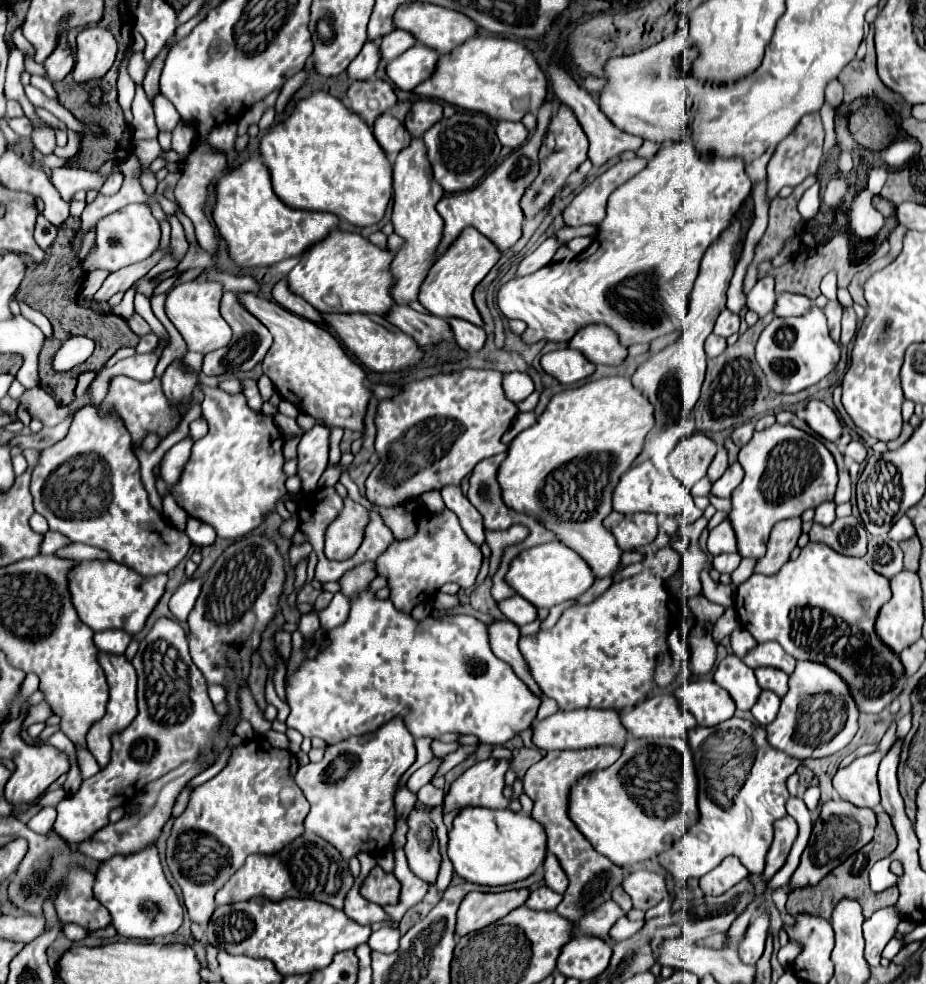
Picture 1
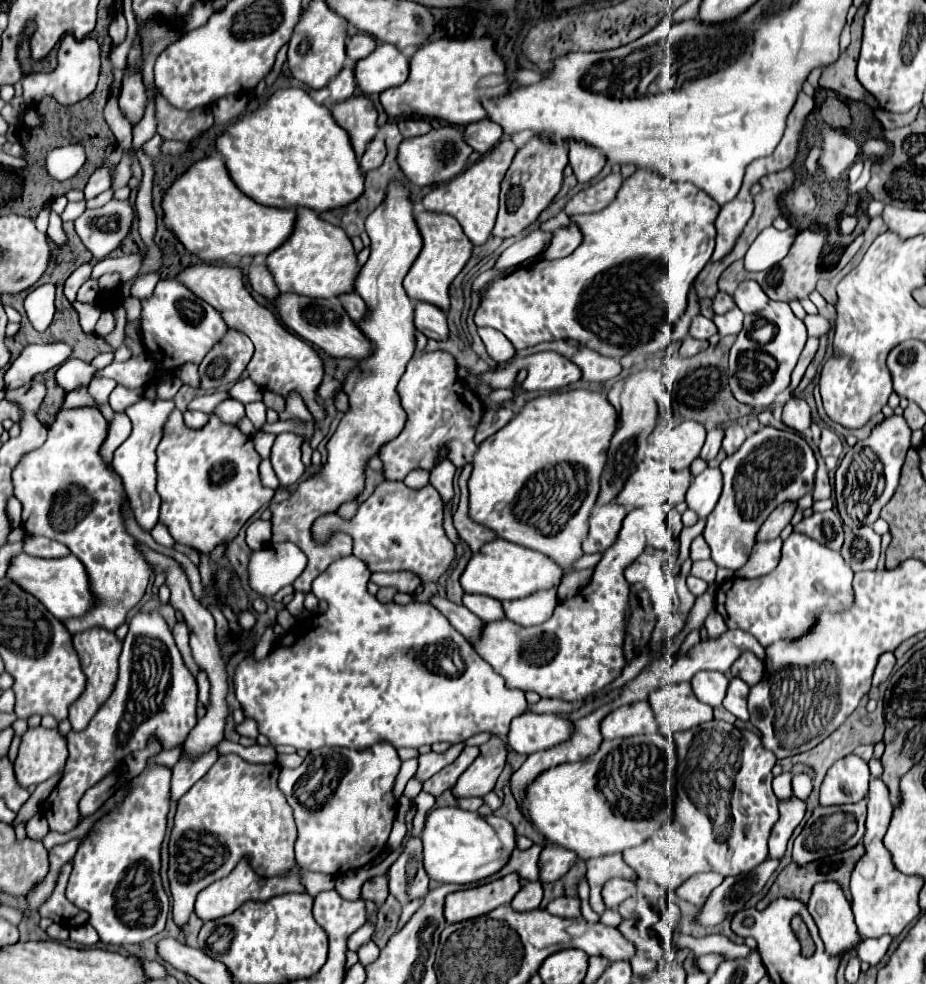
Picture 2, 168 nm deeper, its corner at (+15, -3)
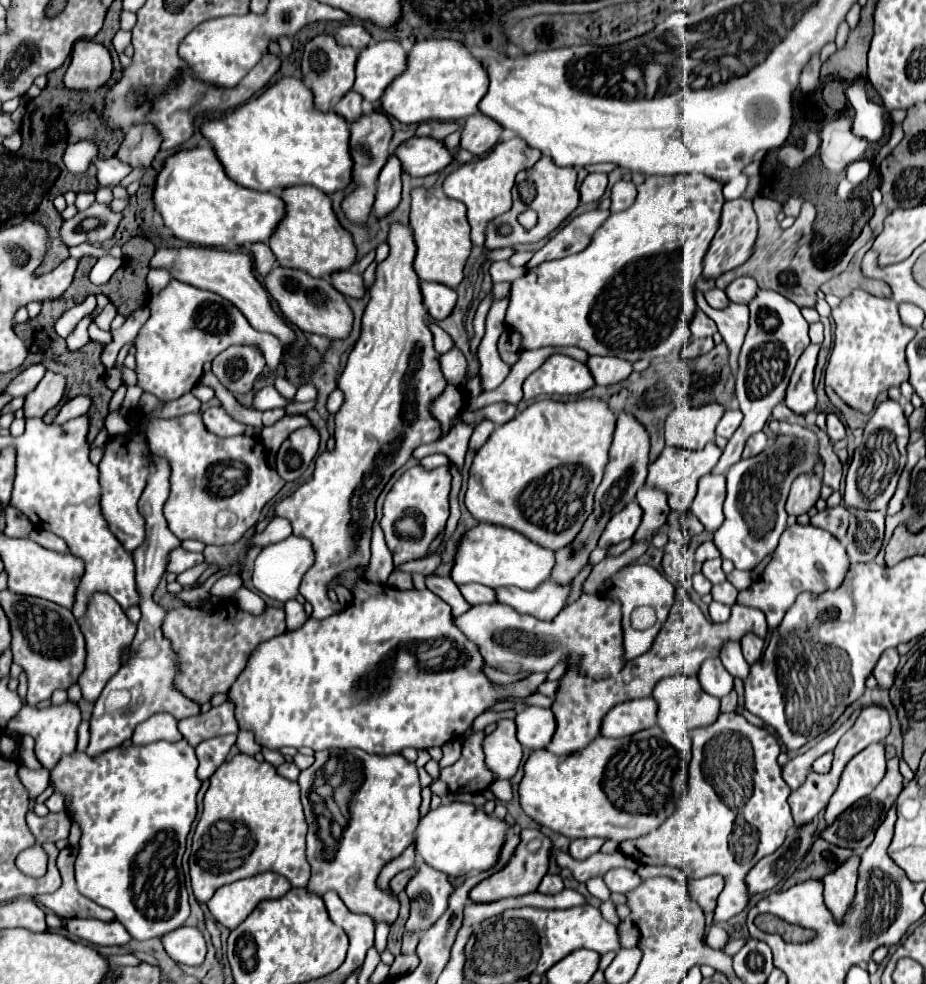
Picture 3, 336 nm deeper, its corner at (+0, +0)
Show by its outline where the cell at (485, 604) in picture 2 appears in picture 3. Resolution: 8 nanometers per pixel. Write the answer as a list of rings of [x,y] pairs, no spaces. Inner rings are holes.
[[[462,584],[460,592],[472,606],[476,606],[476,604],[494,604],[496,602],[496,592],[488,586],[482,586],[482,584]]]

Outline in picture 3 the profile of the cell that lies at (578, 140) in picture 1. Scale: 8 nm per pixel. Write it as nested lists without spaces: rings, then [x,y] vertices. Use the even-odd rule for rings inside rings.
[[[540,156],[540,160],[530,170],[524,170],[524,172],[520,172],[516,176],[512,210],[502,214],[502,216],[498,216],[498,218],[494,218],[488,224],[488,230],[486,230],[486,248],[494,250],[494,248],[504,248],[504,246],[518,246],[518,244],[538,242],[544,236],[548,236],[554,228],[558,228],[568,218],[568,214],[578,206],[578,202],[580,202],[580,194],[578,194],[578,188],[576,188],[576,168],[572,168],[572,166],[560,168],[560,166],[556,166],[552,162],[550,156]],[[528,208],[538,212],[538,224],[532,230],[524,230],[518,224],[518,220],[516,220],[516,216],[520,212],[528,210]],[[504,224],[512,228],[512,232],[508,236],[498,234],[498,228],[504,226]]]

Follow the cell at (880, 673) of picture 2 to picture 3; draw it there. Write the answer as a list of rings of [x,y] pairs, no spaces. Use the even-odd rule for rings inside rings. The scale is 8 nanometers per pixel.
[[[888,648],[882,658],[878,660],[876,668],[874,668],[874,678],[878,680],[878,686],[880,688],[890,688],[892,682],[894,682],[894,674],[896,674],[896,668],[898,668],[898,662],[900,662],[900,654],[896,648]]]

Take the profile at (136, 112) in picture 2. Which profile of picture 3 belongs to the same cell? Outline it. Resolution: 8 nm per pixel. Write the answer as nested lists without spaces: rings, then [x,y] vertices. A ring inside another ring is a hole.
[[[132,124],[118,150],[118,158],[136,166],[150,166],[154,154],[160,150],[160,132],[152,124]]]

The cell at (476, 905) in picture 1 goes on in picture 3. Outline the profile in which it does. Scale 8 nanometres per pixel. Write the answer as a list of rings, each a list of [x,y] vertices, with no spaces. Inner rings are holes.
[[[522,830],[522,844],[518,846],[516,854],[512,856],[512,860],[496,874],[492,874],[490,878],[482,880],[476,888],[472,888],[470,892],[470,900],[476,902],[476,904],[490,904],[494,900],[504,900],[504,898],[514,898],[514,896],[524,896],[524,894],[530,894],[530,892],[536,892],[542,876],[546,874],[546,868],[548,868],[548,858],[550,858],[550,848],[552,848],[552,842],[550,838],[546,838],[540,830]],[[534,838],[540,838],[542,840],[542,846],[534,852],[528,850],[528,844],[534,840]]]

